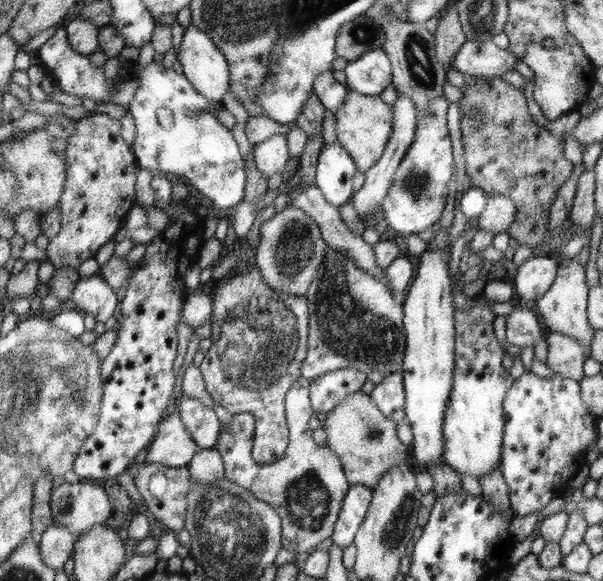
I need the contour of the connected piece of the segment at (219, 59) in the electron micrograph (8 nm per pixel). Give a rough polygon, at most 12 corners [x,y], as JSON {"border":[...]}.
{"border":[[191,23],[177,56],[183,74],[205,98],[229,88],[224,52]]}

